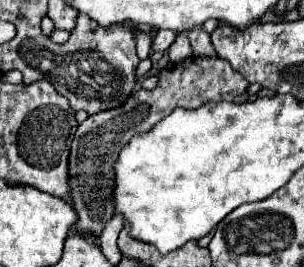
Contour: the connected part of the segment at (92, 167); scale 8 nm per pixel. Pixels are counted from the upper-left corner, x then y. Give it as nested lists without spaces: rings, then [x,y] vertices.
[[[189,57],[185,61],[175,63],[171,69],[161,69],[157,73],[159,83],[155,89],[147,91],[141,89],[137,93],[133,93],[121,107],[115,109],[107,109],[107,111],[99,111],[95,115],[89,115],[77,131],[89,131],[83,137],[75,137],[73,149],[71,149],[71,157],[69,157],[69,173],[71,173],[71,199],[73,199],[73,207],[75,213],[79,215],[77,219],[77,227],[83,231],[93,233],[95,237],[99,237],[103,225],[113,217],[113,163],[117,159],[117,151],[137,133],[141,131],[149,131],[155,123],[159,123],[163,117],[167,117],[175,107],[185,107],[185,109],[197,109],[199,105],[207,103],[207,101],[233,101],[233,103],[245,103],[249,99],[247,95],[247,87],[249,81],[245,81],[243,75],[237,75],[237,71],[233,71],[229,67],[229,63],[225,63],[225,59],[221,57]]]

